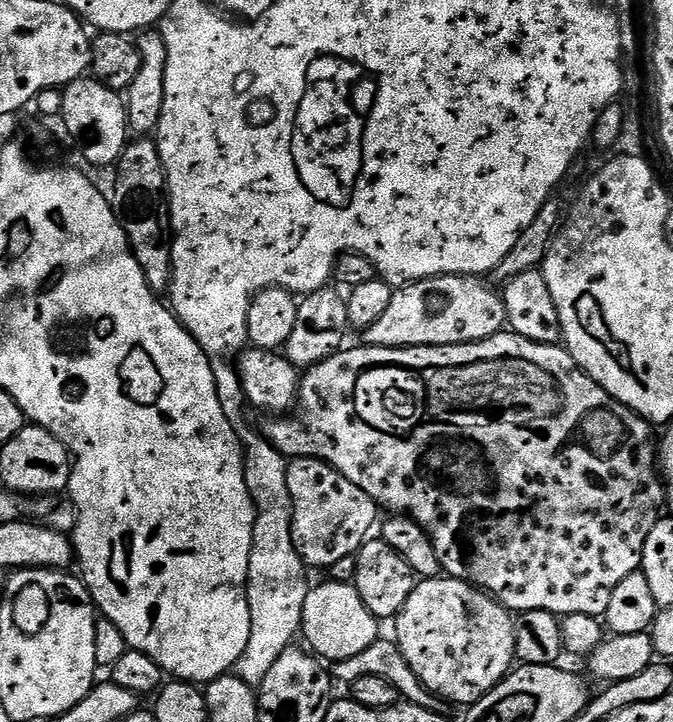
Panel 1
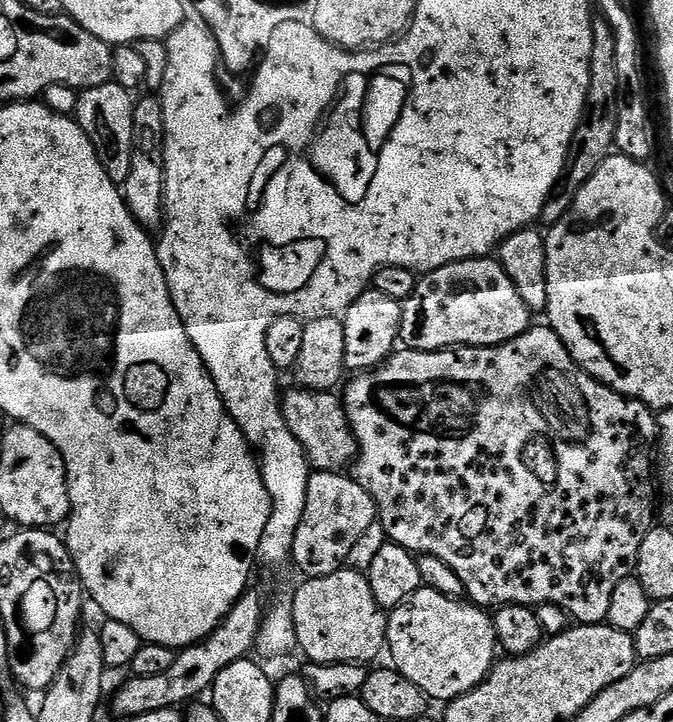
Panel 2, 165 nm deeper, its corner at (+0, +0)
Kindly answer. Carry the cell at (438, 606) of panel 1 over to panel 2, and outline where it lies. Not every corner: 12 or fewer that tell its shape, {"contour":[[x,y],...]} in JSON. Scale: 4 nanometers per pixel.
{"contour":[[423,586],[388,616],[391,667],[432,702],[498,660],[483,607]]}

